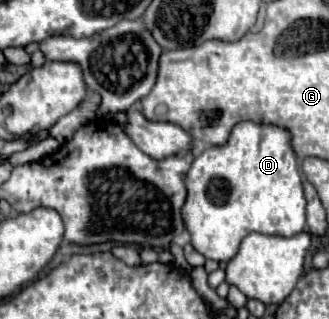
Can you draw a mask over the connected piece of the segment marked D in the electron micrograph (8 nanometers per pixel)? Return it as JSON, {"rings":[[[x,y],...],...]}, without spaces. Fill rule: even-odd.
{"rings":[[[240,122],[234,126],[230,140],[224,146],[212,146],[194,158],[186,174],[188,198],[182,206],[182,220],[190,232],[190,244],[208,260],[228,262],[240,246],[240,240],[250,232],[272,236],[294,236],[306,226],[306,200],[302,194],[302,178],[296,168],[296,154],[290,148],[290,134],[278,126]]]}

